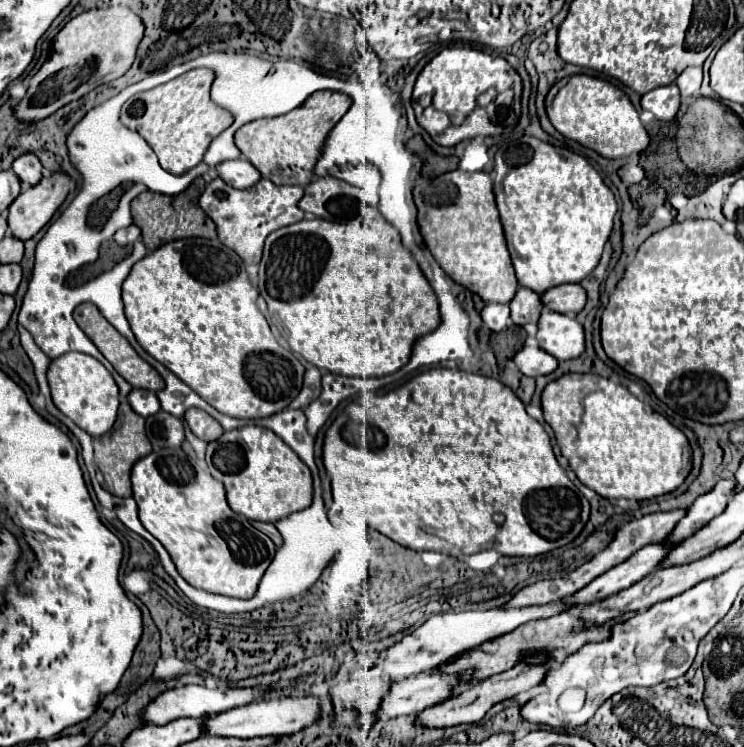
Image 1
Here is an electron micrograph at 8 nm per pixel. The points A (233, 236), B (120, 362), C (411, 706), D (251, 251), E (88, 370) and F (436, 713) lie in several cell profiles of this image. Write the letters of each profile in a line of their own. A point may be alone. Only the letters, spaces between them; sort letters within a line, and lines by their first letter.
A D
B
C
E
F

